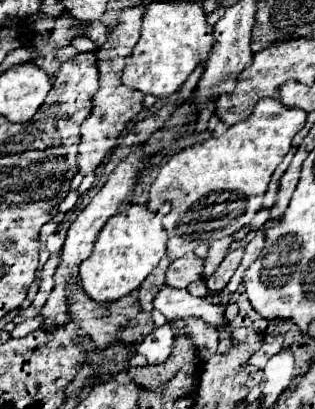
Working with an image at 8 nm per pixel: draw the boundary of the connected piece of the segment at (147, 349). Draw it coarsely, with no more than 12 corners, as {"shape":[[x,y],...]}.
{"shape":[[170,325],[154,329],[136,351],[160,365],[174,347]]}

